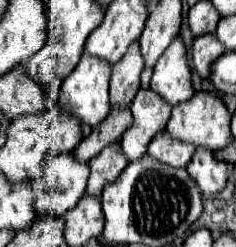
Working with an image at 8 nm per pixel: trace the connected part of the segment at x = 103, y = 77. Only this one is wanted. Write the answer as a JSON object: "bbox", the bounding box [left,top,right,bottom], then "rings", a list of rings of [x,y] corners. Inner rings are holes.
{"bbox":[59,53,111,127],"rings":[[[83,53],[79,65],[63,79],[63,87],[61,87],[61,95],[59,95],[61,107],[67,113],[75,115],[81,123],[87,123],[91,127],[99,125],[111,111],[109,79],[111,79],[111,65],[103,59],[97,59],[97,57],[91,57],[89,53]]]}

